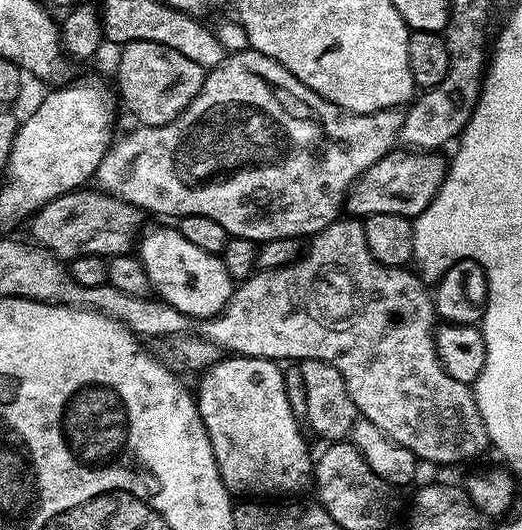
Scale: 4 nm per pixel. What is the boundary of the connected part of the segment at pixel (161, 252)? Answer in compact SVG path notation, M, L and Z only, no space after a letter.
M176 227L148 230L138 241L137 256L148 276L150 289L158 299L193 320L217 315L228 304L235 289L222 257L189 243Z

